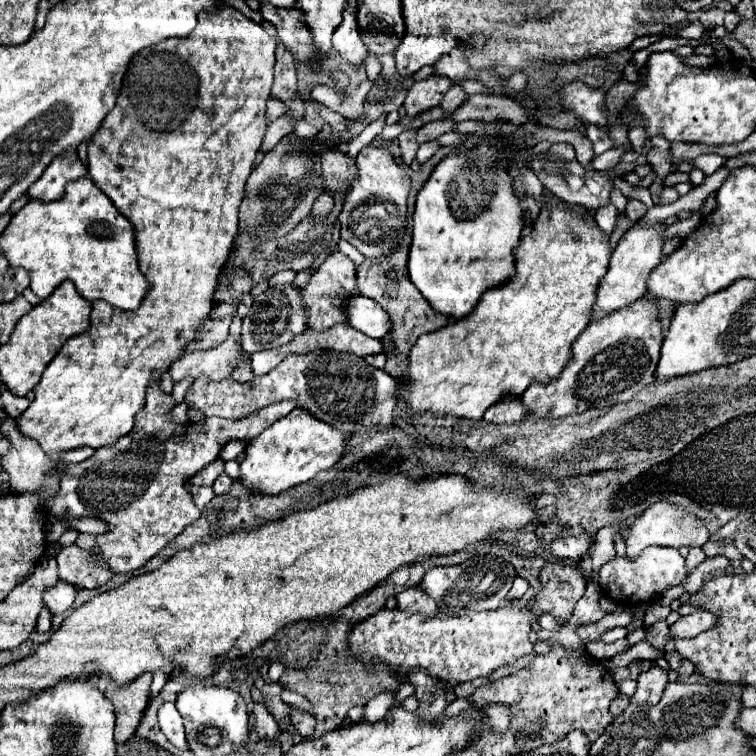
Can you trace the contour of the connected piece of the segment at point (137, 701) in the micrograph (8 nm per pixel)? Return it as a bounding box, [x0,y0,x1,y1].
[92,672,152,742]

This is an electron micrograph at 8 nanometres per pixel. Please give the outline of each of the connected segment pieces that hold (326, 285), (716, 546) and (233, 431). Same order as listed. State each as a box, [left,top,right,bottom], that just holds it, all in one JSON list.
[[302,252,358,330],[702,540,742,570],[44,382,294,574]]

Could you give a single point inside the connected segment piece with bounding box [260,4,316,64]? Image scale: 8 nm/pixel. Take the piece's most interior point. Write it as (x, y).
(293, 32)

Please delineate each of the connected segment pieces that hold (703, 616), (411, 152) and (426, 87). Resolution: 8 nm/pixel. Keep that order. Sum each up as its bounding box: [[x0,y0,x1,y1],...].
[[670,610,718,638],[398,130,418,164],[404,74,452,116]]

